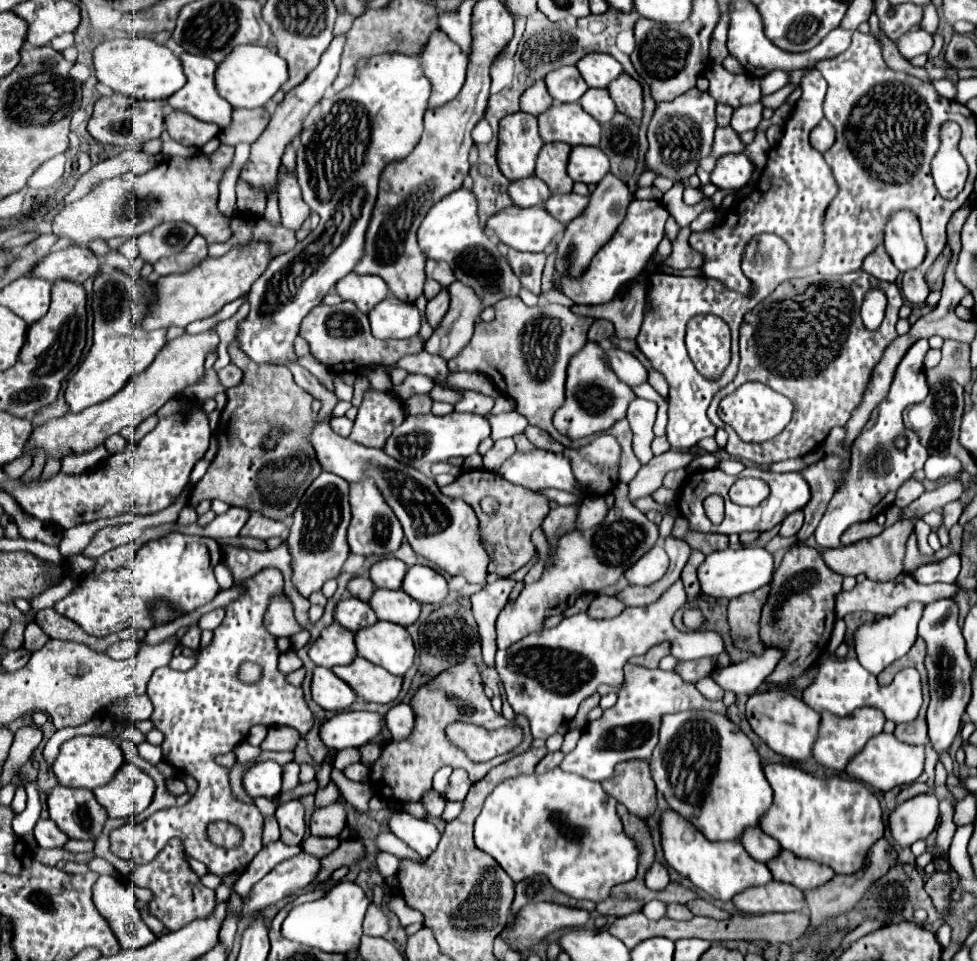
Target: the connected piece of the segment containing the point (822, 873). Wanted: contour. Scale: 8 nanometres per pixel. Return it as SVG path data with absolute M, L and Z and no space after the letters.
M782 849L772 861L768 861L768 869L772 871L774 879L792 883L802 891L814 889L834 877L834 871L828 865L796 857L788 849Z

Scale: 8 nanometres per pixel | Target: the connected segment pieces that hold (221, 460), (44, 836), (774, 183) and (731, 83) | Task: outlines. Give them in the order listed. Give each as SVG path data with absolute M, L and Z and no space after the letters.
M236 341L228 347L230 359L244 373L240 385L228 389L228 403L218 425L218 453L206 475L192 487L188 503L196 507L204 499L220 499L228 505L260 511L262 515L288 519L304 491L322 473L308 439L314 427L310 409L314 397L294 383L288 367L252 361Z
M38 819L34 827L34 837L40 847L64 847L68 837L50 819Z
M808 69L802 77L802 97L794 105L792 115L786 119L782 129L782 139L768 151L768 165L756 183L756 187L736 201L736 205L724 215L724 219L700 233L690 235L690 247L704 253L706 277L720 280L728 289L738 293L750 293L752 283L744 277L741 259L746 244L754 235L774 233L782 236L794 251L794 267L806 267L820 257L824 235L822 222L824 207L836 195L836 181L824 163L824 157L810 145L808 135L816 123L824 117L822 101L826 83L816 69Z
M714 65L710 71L706 71L706 79L710 79L708 93L718 103L728 103L734 109L755 103L762 97L759 79L752 79L746 73L732 75L724 71L722 65Z

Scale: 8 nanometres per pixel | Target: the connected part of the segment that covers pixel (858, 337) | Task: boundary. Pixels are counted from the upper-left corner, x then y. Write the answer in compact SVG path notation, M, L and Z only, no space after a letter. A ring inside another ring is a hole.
M864 271L844 273L844 275L838 275L836 279L828 277L822 281L814 281L814 279L806 277L806 279L792 279L792 281L780 283L758 307L754 307L750 313L744 315L744 321L740 325L740 369L738 369L738 375L728 387L724 387L722 391L718 391L714 395L710 409L708 409L708 417L716 427L724 427L724 421L716 413L718 403L746 381L760 381L760 383L772 387L774 391L788 395L788 399L794 403L794 415L792 415L792 421L786 425L786 429L780 435L776 435L774 439L764 441L764 443L744 443L736 435L736 431L730 427L726 451L736 459L748 459L758 465L772 465L772 463L778 463L784 459L804 457L806 453L810 453L816 445L820 445L826 439L826 435L830 433L832 427L836 427L836 425L844 427L850 413L856 409L856 405L860 403L860 399L866 391L872 369L880 361L884 349L898 337L896 321L898 321L898 311L900 311L902 303L904 303L904 299L900 295L900 289L894 283L878 283L874 277L870 277ZM874 287L880 287L884 291L884 295L888 297L888 307L886 307L886 315L884 315L880 327L870 331L862 325L860 307L862 307L864 295Z

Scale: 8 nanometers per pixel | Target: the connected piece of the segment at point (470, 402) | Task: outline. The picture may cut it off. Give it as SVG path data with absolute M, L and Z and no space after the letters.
M464 391L462 401L454 407L456 411L470 411L478 415L486 415L494 407L494 399L488 395L482 395L478 391Z

